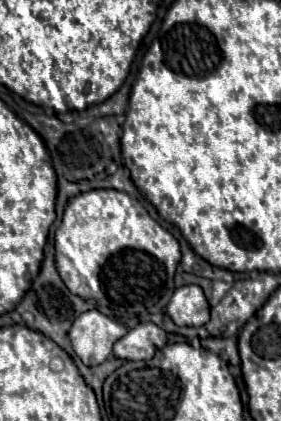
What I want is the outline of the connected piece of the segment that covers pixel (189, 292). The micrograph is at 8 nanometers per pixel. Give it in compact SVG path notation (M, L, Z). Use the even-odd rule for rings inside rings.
M184 285L176 289L166 311L176 325L200 327L210 319L210 305L198 285Z

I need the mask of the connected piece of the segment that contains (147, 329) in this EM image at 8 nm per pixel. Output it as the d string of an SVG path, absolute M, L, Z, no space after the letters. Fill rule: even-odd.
M138 323L114 343L114 355L124 361L150 359L166 345L166 331L156 323Z

